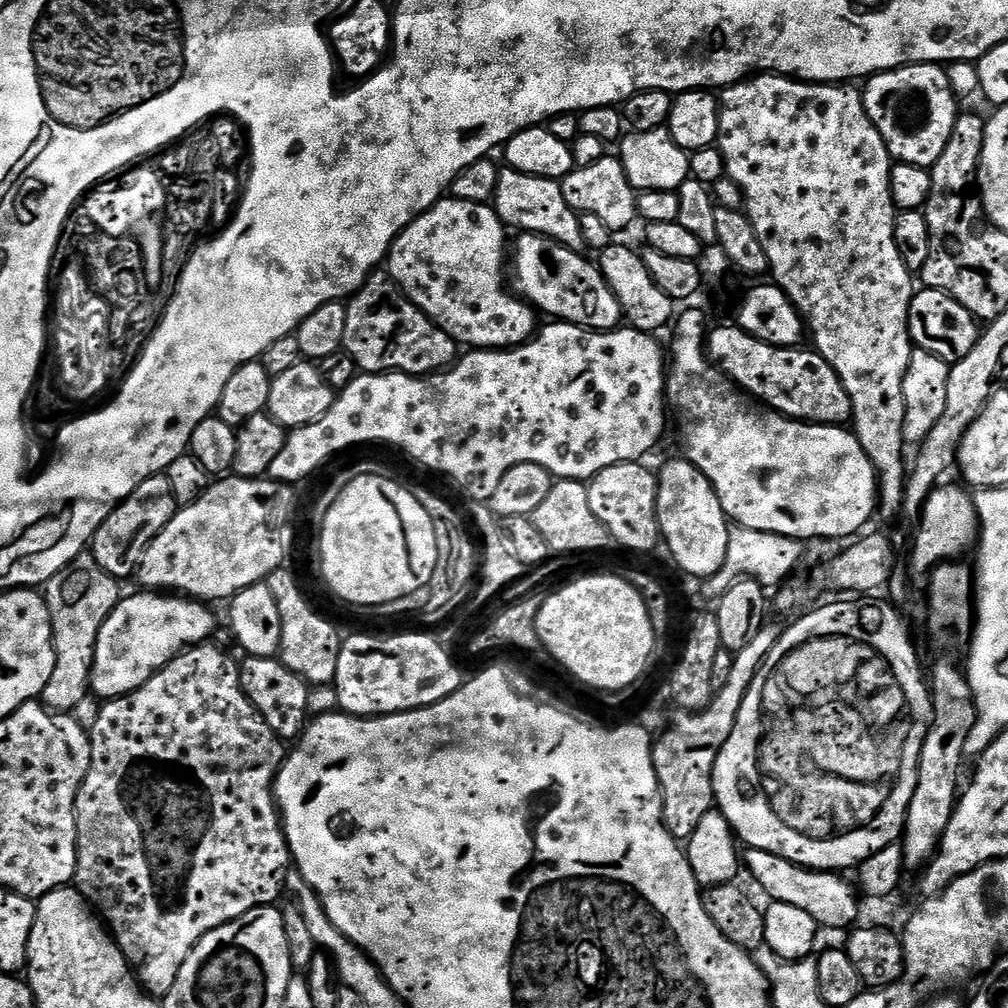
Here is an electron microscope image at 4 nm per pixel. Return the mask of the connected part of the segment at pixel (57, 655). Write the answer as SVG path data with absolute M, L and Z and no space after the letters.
M91 551L81 552L74 562L70 562L54 578L50 578L42 595L50 610L52 623L52 641L54 642L54 674L46 682L42 703L53 712L71 713L82 698L90 695L92 686L92 667L94 650L98 646L98 634L102 622L120 605L122 591L121 581L115 576L106 574L102 566L92 557Z

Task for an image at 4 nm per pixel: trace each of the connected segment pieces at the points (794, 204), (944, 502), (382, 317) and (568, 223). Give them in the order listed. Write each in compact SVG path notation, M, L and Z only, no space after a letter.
M757 74L749 79L741 80L739 84L729 84L723 89L718 96L720 102L720 135L718 137L718 147L722 158L724 159L724 170L727 176L731 178L740 187L744 195L744 206L746 215L750 218L750 222L754 226L754 230L758 233L758 242L762 242L762 250L766 250L766 258L768 259L768 272L771 279L780 287L785 294L792 300L792 304L800 312L800 317L804 319L807 331L810 333L810 340L814 343L815 351L819 352L822 358L826 358L826 362L830 362L830 366L838 374L838 378L842 382L842 386L846 386L846 394L850 394L850 402L852 403L852 419L851 427L856 433L858 442L862 442L862 450L866 450L866 458L870 458L870 462L876 471L876 499L878 501L878 512L884 516L900 516L904 507L904 485L908 482L909 469L904 468L904 451L906 445L903 438L903 422L906 418L906 402L903 400L903 379L906 378L907 368L910 366L912 351L914 345L912 335L908 332L908 311L910 310L910 302L914 295L914 287L912 288L913 273L908 271L906 262L902 262L902 254L898 254L898 242L894 242L894 222L896 221L897 207L894 198L890 194L890 174L892 173L893 158L888 153L886 142L882 138L882 134L874 126L874 122L866 114L866 106L864 98L859 87L853 86L848 82L839 84L809 84L806 80L797 80L791 76L777 76L775 74Z
M941 483L929 494L920 514L917 525L919 528L914 538L908 568L906 567L909 585L915 591L923 591L927 587L932 568L959 559L959 555L970 547L973 549L979 539L980 517L973 493L959 483L948 483Z
M373 271L368 281L347 301L343 351L354 358L361 373L404 372L407 376L427 376L455 364L456 348L458 341L441 330L428 313L414 306L387 271Z
M507 166L501 167L494 207L505 226L512 227L513 224L520 228L516 230L521 233L533 232L539 236L548 236L564 248L578 253L585 251L580 217L570 206L570 202L566 202L566 194L562 194L562 186L558 180L538 178L534 174L522 174Z

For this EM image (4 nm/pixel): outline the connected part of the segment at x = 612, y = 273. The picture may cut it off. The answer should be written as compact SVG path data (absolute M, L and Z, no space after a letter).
M613 242L609 248L599 249L598 256L600 256L600 260L598 259L600 273L606 278L610 290L614 290L623 319L631 327L640 332L656 334L659 333L659 328L664 328L667 324L669 327L673 323L674 301L668 297L666 290L662 290L662 286L658 286L658 282L654 282L639 251L635 252L628 244Z

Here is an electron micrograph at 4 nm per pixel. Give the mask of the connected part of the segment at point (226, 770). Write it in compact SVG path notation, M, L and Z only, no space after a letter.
M205 642L185 647L180 655L172 659L161 672L155 672L138 690L102 703L102 714L91 730L92 757L90 770L78 790L76 799L76 821L78 822L78 866L74 887L88 899L110 929L113 940L128 959L128 964L140 981L140 987L150 996L163 998L178 982L178 970L182 962L194 950L194 946L205 936L223 924L242 918L255 908L267 908L285 895L286 874L292 864L292 855L286 842L280 809L276 807L276 775L284 764L285 741L266 726L266 718L246 698L240 681L240 665L231 660L218 645Z

